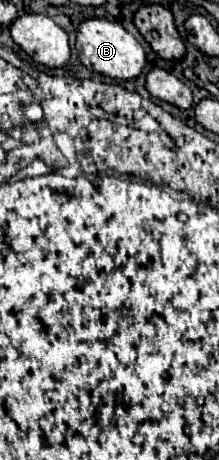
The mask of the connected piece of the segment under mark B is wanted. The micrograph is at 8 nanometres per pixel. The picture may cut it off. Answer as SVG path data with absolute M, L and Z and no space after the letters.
M93 18L81 22L75 46L79 52L79 60L85 68L109 76L113 80L133 80L143 72L147 64L143 46L119 22L111 22L105 18Z

